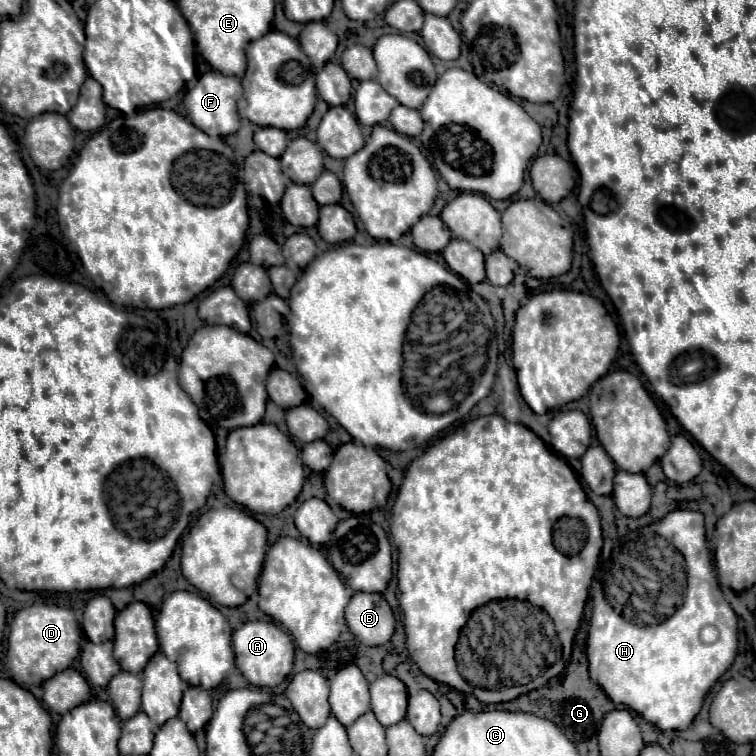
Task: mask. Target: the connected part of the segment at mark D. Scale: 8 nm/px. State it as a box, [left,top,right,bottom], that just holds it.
[4,603,80,685]

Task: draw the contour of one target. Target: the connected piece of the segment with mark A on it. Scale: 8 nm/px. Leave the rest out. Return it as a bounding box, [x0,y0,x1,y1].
[232,621,294,687]

